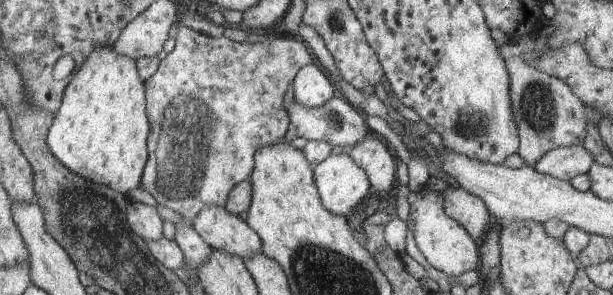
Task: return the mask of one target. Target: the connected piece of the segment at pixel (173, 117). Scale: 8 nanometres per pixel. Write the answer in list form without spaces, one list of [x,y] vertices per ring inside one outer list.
[[[180,25],[179,32],[175,37],[176,46],[174,50],[165,57],[161,62],[157,73],[146,81],[147,90],[147,109],[148,116],[151,118],[151,135],[148,140],[148,162],[142,175],[142,187],[156,199],[157,203],[172,209],[175,213],[182,214],[182,217],[191,218],[192,223],[206,204],[219,204],[225,206],[228,197],[234,187],[249,180],[254,172],[254,157],[258,153],[259,148],[278,144],[285,139],[290,131],[290,115],[288,109],[285,109],[283,101],[285,101],[285,93],[291,85],[291,81],[298,76],[302,69],[311,64],[313,55],[307,49],[308,45],[302,40],[294,38],[291,35],[277,34],[262,37],[262,40],[256,43],[235,42],[227,37],[212,37],[204,33],[199,33],[196,29]]]

